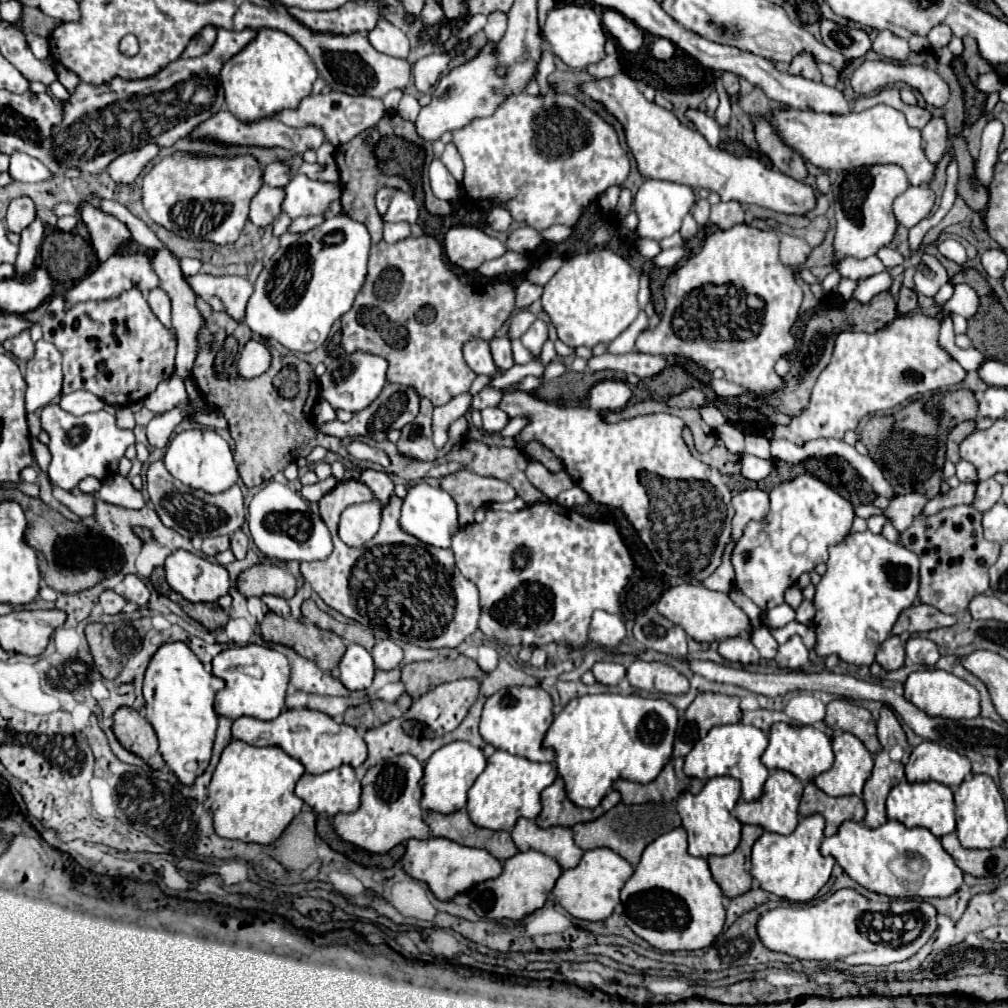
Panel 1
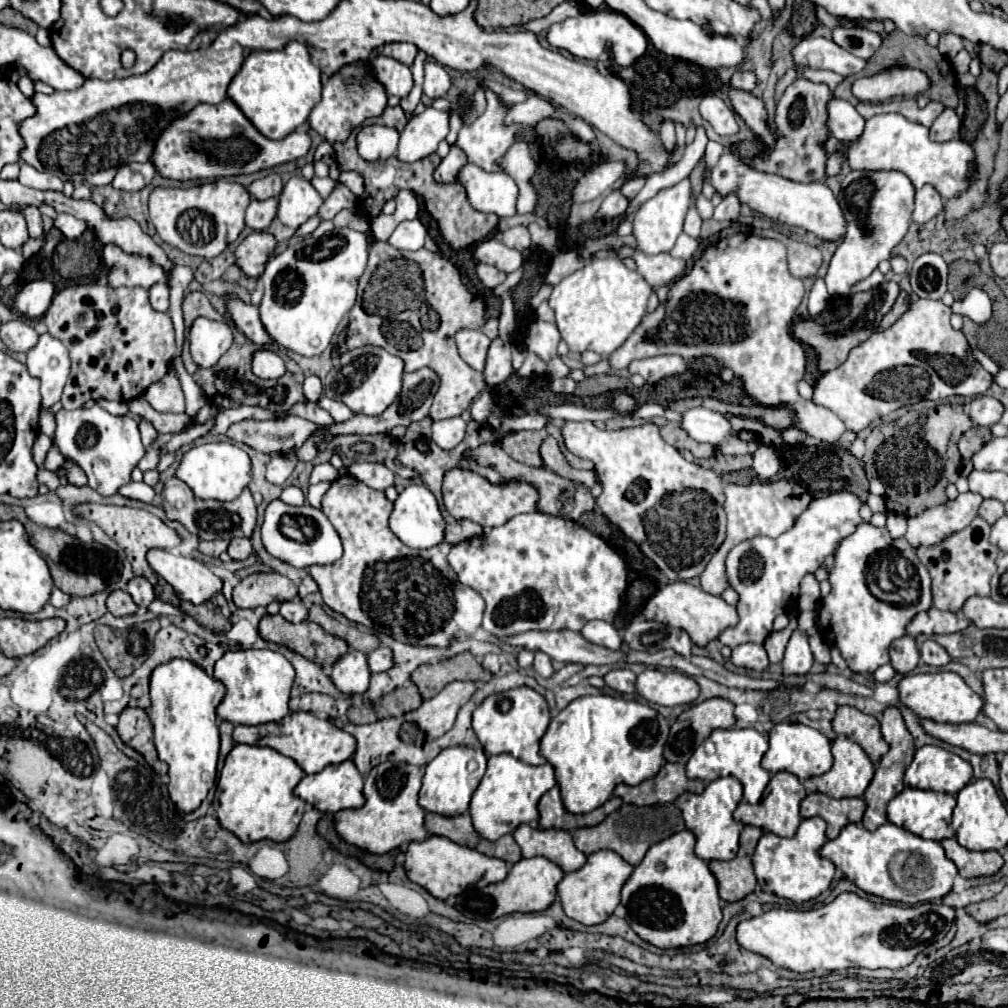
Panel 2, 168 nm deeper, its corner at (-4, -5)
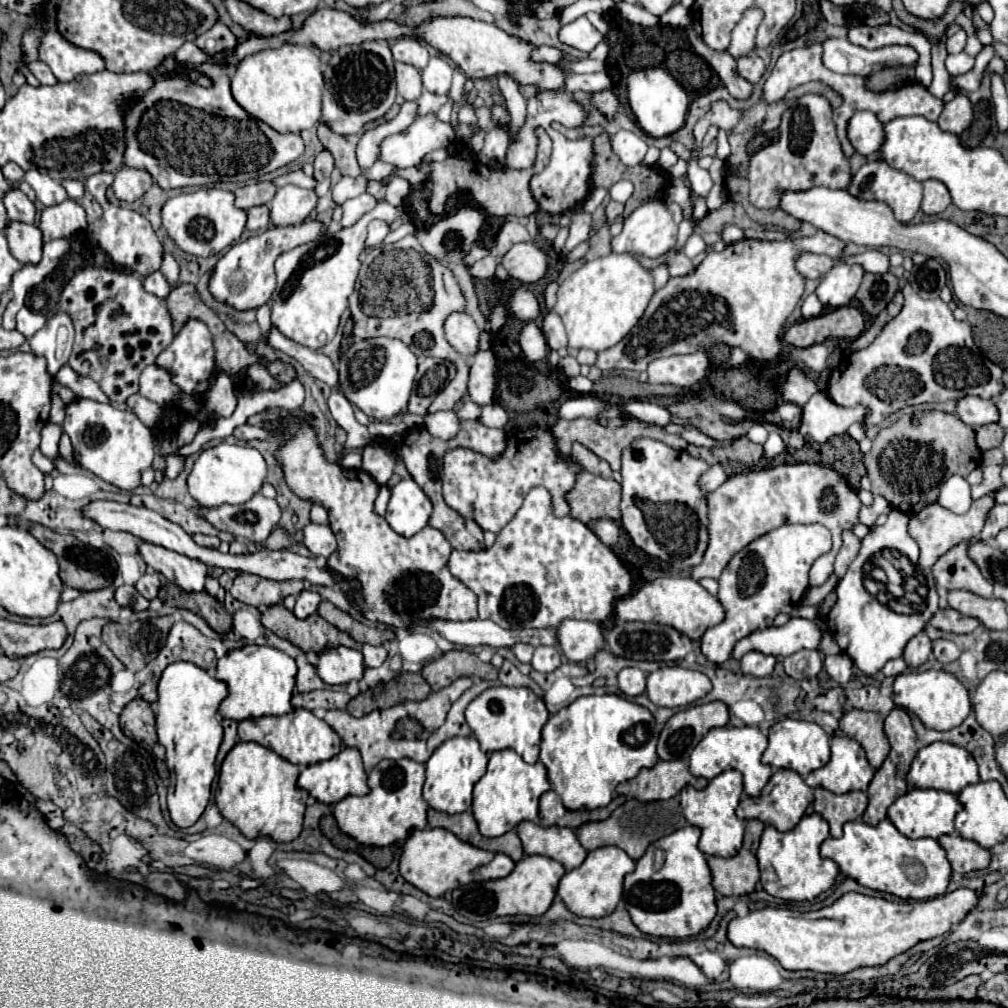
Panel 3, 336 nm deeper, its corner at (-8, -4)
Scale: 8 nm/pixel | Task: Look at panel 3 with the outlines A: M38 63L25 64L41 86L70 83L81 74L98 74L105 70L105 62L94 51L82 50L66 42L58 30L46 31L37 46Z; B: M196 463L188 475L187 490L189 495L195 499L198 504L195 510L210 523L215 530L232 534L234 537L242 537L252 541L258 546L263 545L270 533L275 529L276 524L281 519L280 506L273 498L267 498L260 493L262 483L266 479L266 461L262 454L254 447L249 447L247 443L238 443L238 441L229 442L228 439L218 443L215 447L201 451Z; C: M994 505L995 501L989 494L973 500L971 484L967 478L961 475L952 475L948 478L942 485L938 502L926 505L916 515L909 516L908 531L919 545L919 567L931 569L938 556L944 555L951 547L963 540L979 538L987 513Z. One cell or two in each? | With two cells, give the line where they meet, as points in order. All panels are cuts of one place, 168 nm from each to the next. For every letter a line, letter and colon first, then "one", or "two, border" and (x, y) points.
A: two, border (38, 63), (44, 63), (58, 81)
B: two, border (259, 492), (256, 492), (239, 504), (224, 503), (218, 506), (198, 504)
C: two, border (972, 499), (969, 508), (963, 513), (956, 513), (936, 502)

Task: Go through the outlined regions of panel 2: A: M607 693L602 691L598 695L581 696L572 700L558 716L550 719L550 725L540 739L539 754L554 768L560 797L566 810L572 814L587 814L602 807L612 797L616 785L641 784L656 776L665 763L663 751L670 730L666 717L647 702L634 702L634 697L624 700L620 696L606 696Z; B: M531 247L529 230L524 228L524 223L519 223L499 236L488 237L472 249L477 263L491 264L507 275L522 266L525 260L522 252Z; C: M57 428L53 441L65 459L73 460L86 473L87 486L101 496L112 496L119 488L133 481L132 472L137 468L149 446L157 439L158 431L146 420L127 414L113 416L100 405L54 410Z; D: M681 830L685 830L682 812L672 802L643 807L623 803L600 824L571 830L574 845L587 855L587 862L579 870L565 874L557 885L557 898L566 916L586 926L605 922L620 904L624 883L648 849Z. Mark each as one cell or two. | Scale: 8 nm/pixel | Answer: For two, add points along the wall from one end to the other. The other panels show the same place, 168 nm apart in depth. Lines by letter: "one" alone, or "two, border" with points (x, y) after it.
A: one
B: two, border (499, 235), (500, 240), (507, 247), (513, 247), (522, 251)
C: two, border (138, 419), (140, 440), (146, 449)
D: two, border (587, 855), (597, 849), (611, 849), (633, 867)

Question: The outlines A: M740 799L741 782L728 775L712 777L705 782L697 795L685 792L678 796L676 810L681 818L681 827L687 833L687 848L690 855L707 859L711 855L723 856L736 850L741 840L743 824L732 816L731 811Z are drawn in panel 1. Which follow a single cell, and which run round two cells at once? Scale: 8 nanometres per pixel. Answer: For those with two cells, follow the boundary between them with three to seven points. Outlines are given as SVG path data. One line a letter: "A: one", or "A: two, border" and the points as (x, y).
A: one

